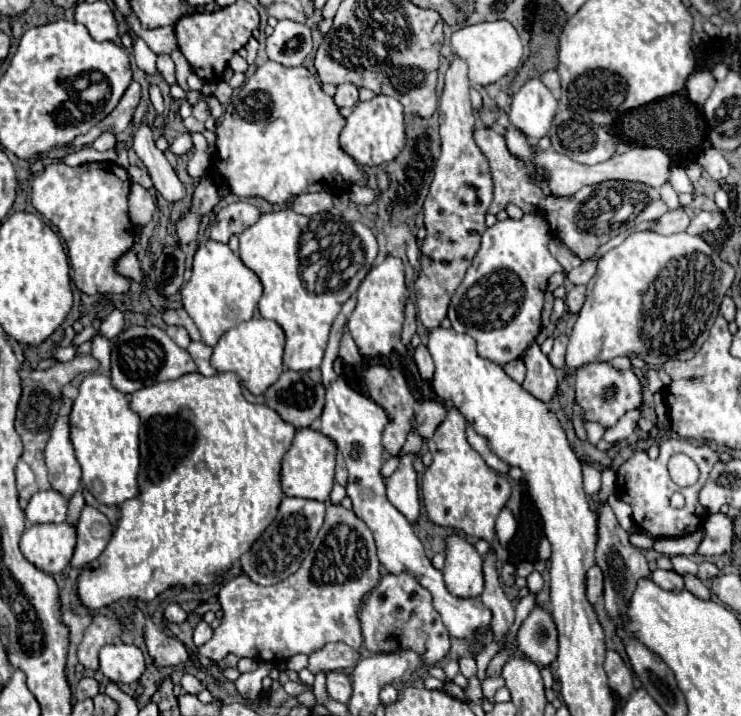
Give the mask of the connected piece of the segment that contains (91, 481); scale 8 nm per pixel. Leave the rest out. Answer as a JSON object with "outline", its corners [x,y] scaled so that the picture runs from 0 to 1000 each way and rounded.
{"outline":[[[119,522],[111,531],[94,578],[94,612],[111,651],[111,676],[130,698],[159,707],[186,690],[186,598],[189,584],[173,570],[167,550],[151,539],[148,525]]]}

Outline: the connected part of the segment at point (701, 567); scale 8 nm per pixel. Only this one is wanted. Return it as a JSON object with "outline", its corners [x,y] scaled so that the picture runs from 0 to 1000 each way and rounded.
{"outline":[[[945,785],[942,788],[942,807],[945,810],[958,810],[958,807],[964,807],[969,802],[972,802],[972,796],[961,785]]]}

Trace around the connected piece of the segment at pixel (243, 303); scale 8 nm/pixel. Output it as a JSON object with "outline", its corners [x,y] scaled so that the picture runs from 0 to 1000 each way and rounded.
{"outline":[[[281,335],[265,349],[259,388],[246,399],[243,411],[248,433],[273,466],[273,478],[278,483],[289,483],[294,472],[308,464],[308,458],[343,441],[354,413],[354,397],[351,388],[337,374],[332,374],[329,366],[308,346],[308,341]]]}

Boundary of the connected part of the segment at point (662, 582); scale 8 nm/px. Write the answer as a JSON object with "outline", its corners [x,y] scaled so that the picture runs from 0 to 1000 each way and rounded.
{"outline":[[[885,793],[885,796],[880,799],[880,810],[883,810],[891,821],[896,821],[896,824],[920,824],[920,821],[923,821],[920,804],[912,802],[912,799],[907,799],[907,796],[891,796],[891,793]]]}

